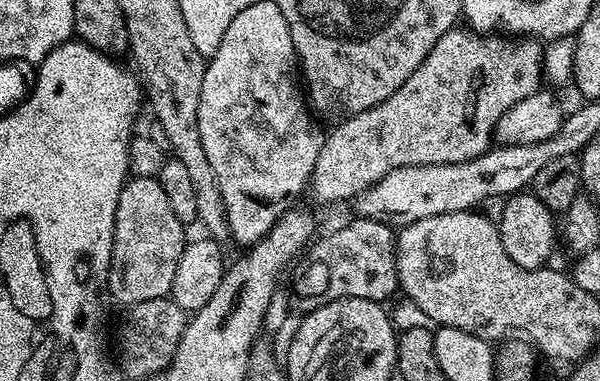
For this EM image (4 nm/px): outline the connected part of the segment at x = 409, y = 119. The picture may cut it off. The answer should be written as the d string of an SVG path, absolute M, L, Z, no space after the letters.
M466 27L450 28L429 50L425 62L405 78L405 86L385 102L373 106L356 116L340 119L332 132L326 133L321 154L317 154L317 166L313 166L309 196L319 204L331 204L334 200L347 200L359 196L369 186L373 186L389 170L401 166L425 166L426 164L452 164L465 162L485 154L492 147L499 119L521 98L540 91L544 83L544 45L534 38L511 38L506 44L502 35L483 35Z

